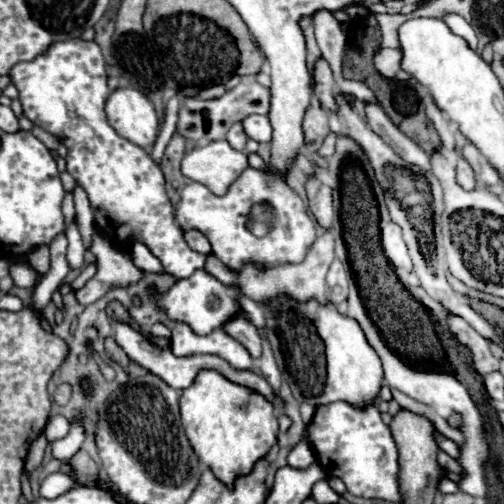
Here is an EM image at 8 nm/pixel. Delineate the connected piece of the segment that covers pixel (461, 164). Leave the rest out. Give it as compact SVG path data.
M460 158L458 160L458 166L456 166L456 182L464 188L464 190L472 190L476 184L474 184L474 172L470 168L470 164Z

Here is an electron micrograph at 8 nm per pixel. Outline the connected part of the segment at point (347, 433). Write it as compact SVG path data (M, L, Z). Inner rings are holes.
M346 402L324 404L316 408L312 422L306 424L306 434L318 464L328 476L340 478L350 494L400 502L396 476L398 448L394 444L390 428L382 422L380 412L374 404L364 410L356 410Z

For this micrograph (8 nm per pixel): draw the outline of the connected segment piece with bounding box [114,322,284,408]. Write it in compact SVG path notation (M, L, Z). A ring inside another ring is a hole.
M114 322L114 340L116 340L116 344L128 354L130 360L134 360L136 364L144 366L146 370L150 370L152 374L156 374L158 378L162 378L166 384L170 384L170 386L176 388L176 390L188 388L188 386L194 382L194 378L196 378L196 374L198 374L200 370L212 368L212 370L220 372L222 376L226 376L230 382L242 384L242 386L248 386L248 388L260 392L260 394L266 396L270 402L274 402L276 408L282 408L282 406L284 406L284 402L280 400L280 396L274 394L274 390L270 388L270 384L268 384L262 376L258 376L258 374L254 374L254 372L250 372L250 370L234 370L226 360L222 360L222 358L218 358L218 356L188 356L188 358L174 356L168 348L166 348L166 350L158 348L156 344L152 344L150 340L146 340L140 332L136 332L130 324L124 324L124 322Z

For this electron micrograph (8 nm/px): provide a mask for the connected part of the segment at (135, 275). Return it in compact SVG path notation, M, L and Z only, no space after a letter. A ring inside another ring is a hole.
M94 232L92 238L92 254L96 256L96 274L94 278L90 278L86 282L86 286L82 290L76 292L76 298L80 304L92 304L98 298L102 298L108 290L118 288L118 286L128 286L128 284L136 284L136 280L144 278L144 270L136 268L134 262L120 252L118 248L114 248L108 238L104 238L102 234Z

